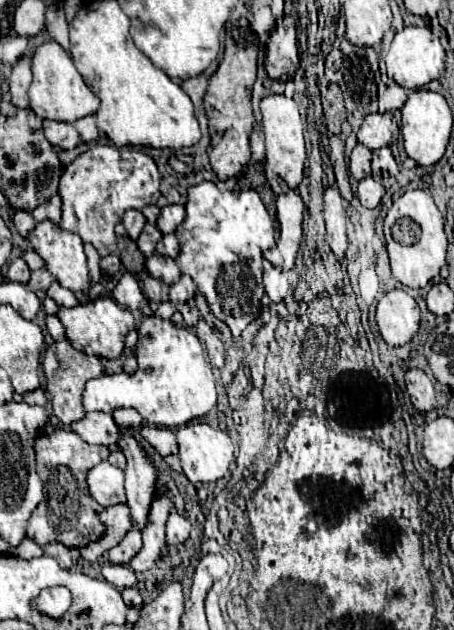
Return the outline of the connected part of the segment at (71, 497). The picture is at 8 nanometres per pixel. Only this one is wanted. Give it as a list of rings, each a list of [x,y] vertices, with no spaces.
[[[55,430],[49,434],[41,434],[35,439],[36,471],[43,482],[45,500],[37,506],[33,516],[29,518],[27,536],[35,540],[39,546],[47,542],[61,542],[69,548],[85,546],[87,542],[99,540],[103,534],[103,524],[99,520],[99,512],[103,510],[97,500],[91,498],[85,476],[87,470],[97,462],[107,460],[109,450],[105,446],[91,446],[81,440],[79,434],[67,430]]]

